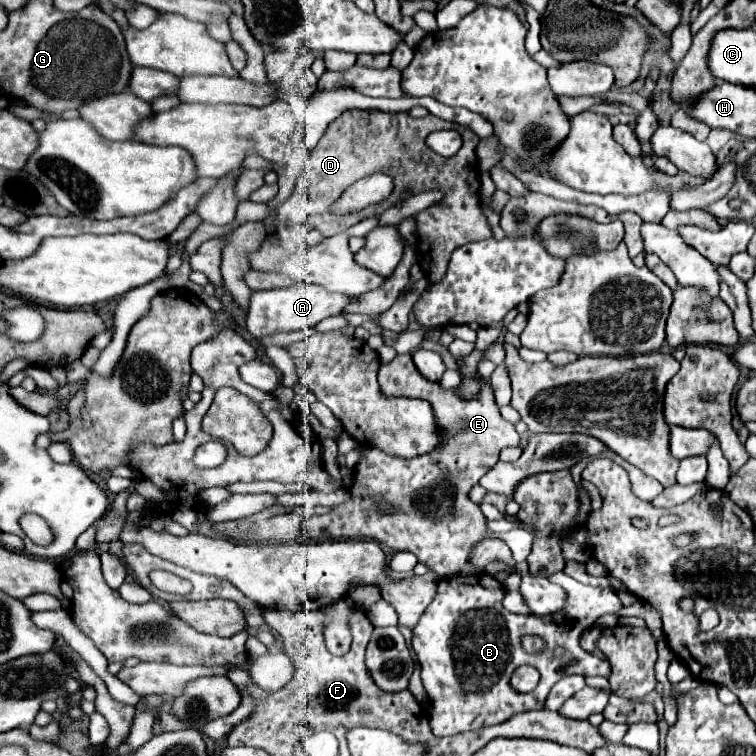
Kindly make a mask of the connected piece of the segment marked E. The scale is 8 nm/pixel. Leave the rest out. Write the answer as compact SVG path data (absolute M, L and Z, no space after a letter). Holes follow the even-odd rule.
M410 354L396 356L392 362L382 364L378 372L378 382L384 392L390 392L390 388L408 388L408 394L412 398L422 398L428 400L436 418L436 428L440 432L440 444L422 456L416 458L394 458L390 454L384 454L382 450L364 450L364 456L354 468L354 482L348 486L350 500L334 506L332 512L324 516L314 516L312 522L304 522L304 532L310 538L320 538L320 536L332 536L332 538L372 538L376 542L386 544L392 550L398 552L412 552L418 562L428 564L432 572L438 576L456 576L456 574L478 574L484 570L476 570L474 566L468 564L470 558L470 546L478 540L484 538L486 524L480 508L470 502L468 490L478 484L478 480L498 462L498 452L506 446L518 446L518 432L510 422L506 422L498 414L494 390L488 380L480 380L480 390L472 398L464 398L458 388L444 390L440 382L432 382L424 378L418 368L412 362ZM374 496L382 496L384 508L374 504Z

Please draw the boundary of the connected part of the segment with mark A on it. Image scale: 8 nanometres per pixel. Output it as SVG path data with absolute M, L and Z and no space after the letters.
M298 282L288 288L252 292L250 304L248 304L246 330L252 338L262 338L262 336L268 336L274 332L292 332L292 330L314 328L320 320L342 312L352 300L356 300L356 298L346 296L346 294L332 294L324 286L308 284L308 282Z

